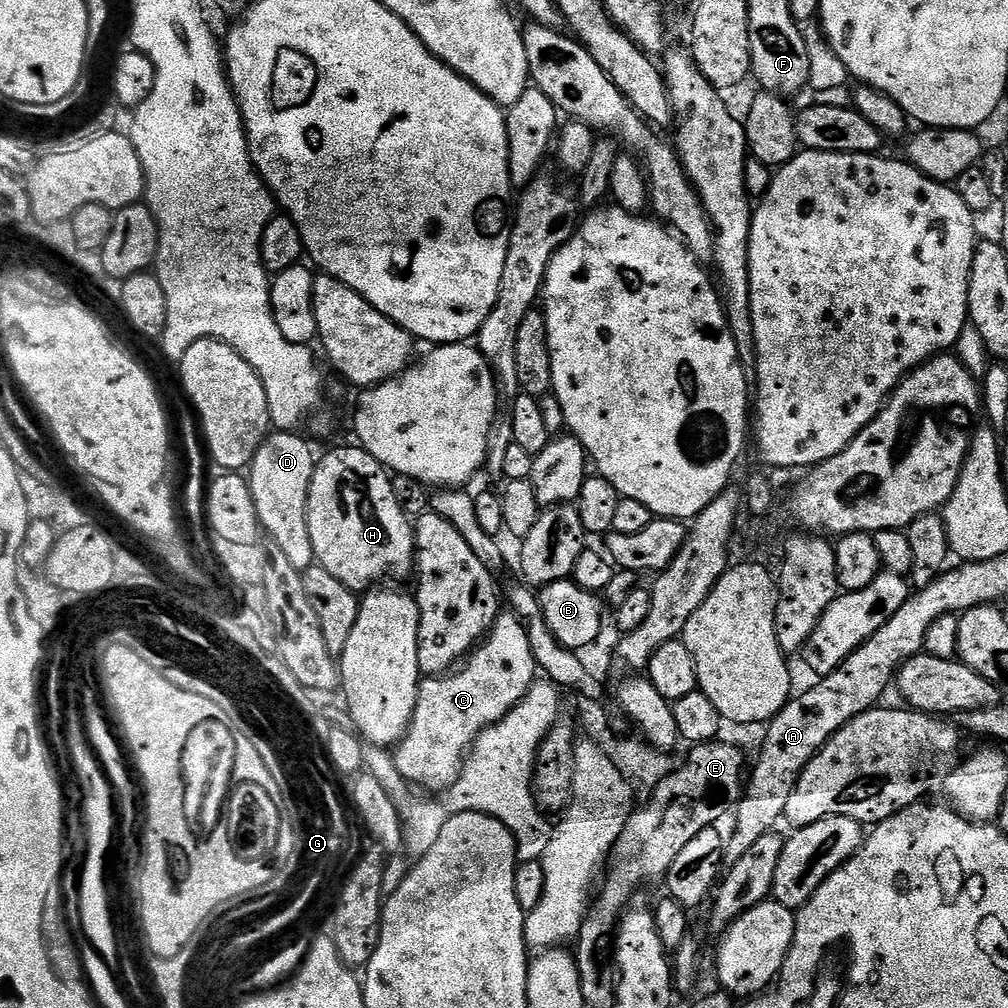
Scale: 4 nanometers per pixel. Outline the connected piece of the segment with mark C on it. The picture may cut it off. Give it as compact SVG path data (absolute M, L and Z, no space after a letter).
M501 611L487 636L472 649L459 667L439 678L421 679L412 721L408 723L404 739L394 748L398 774L402 774L402 778L408 781L409 785L428 794L448 789L455 782L456 773L459 772L468 749L476 741L476 735L483 728L498 723L530 691L537 676L536 659L530 650L530 638L526 638L523 624L512 611Z

